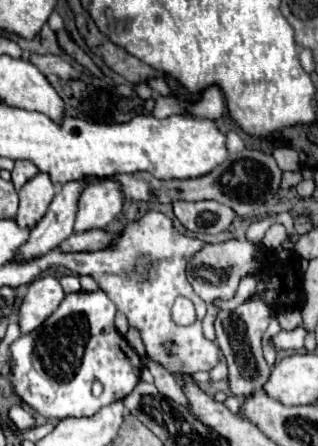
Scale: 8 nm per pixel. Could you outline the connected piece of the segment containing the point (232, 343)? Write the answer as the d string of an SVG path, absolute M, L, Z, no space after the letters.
M246 301L234 311L218 311L216 315L216 321L214 321L216 341L226 357L228 385L230 385L230 391L240 399L252 397L252 393L258 393L270 377L272 367L264 361L260 339L272 317L274 317L274 311L262 301Z

